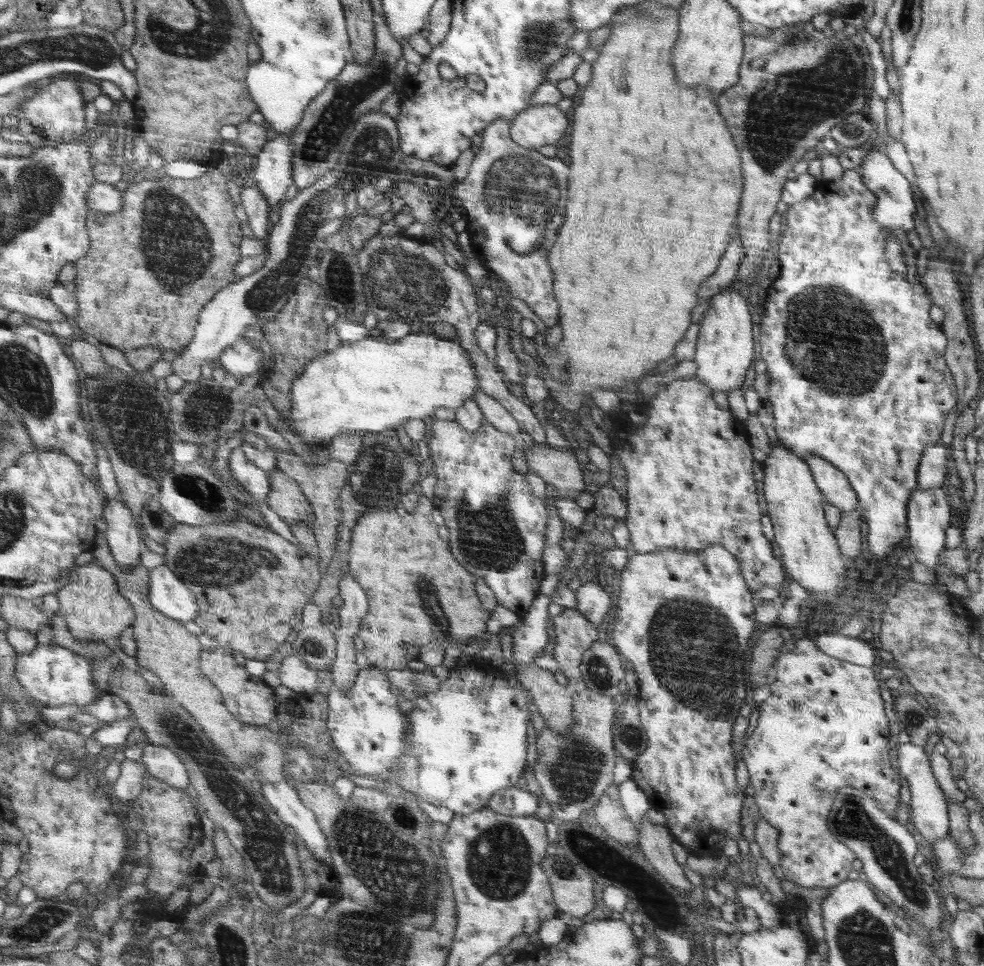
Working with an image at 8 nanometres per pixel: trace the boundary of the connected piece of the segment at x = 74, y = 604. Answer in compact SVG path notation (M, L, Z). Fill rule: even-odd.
M96 561L74 569L70 580L57 595L63 615L79 639L111 643L137 621L136 610L123 595L117 576Z

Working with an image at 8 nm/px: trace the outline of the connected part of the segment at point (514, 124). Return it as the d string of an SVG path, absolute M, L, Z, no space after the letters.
M556 104L529 106L511 121L512 140L524 148L555 145L568 130L568 118Z

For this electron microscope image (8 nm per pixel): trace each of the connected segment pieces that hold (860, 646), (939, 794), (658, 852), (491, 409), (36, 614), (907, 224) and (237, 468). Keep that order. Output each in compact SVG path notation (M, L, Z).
M841 633L822 634L816 638L815 645L828 656L852 664L872 667L879 661L877 651L860 637L845 636Z
M895 743L895 754L897 756L897 766L902 777L905 777L911 792L910 819L916 830L920 832L921 838L932 842L941 839L949 832L949 804L946 795L940 789L932 769L930 768L930 758L926 755L924 748L909 744Z
M646 815L642 817L638 846L650 863L649 867L655 869L657 874L662 875L674 888L688 894L692 884L672 854L670 845L673 840L667 826L652 823Z
M477 390L474 401L482 411L483 420L491 424L500 432L506 432L510 436L519 436L521 430L516 419L495 398Z
M11 594L4 595L1 612L11 625L24 627L33 633L51 626L52 622L52 616L40 610L32 600Z
M869 150L864 162L858 169L863 176L864 184L877 196L876 211L873 217L886 230L895 231L896 229L908 230L914 228L912 214L916 210L916 202L910 192L908 180L900 174L900 171L891 163L884 150Z
M239 448L231 450L228 467L232 479L254 499L264 502L270 493L270 473L264 472L246 460L244 452Z

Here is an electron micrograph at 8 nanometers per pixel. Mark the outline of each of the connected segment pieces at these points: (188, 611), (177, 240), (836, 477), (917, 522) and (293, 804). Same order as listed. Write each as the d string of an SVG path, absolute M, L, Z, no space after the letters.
M166 563L151 570L151 602L181 623L193 620L200 612L195 596Z
M216 167L207 170L202 176L188 180L165 178L161 175L149 177L143 174L137 182L124 192L125 205L120 212L105 215L100 211L95 211L90 214L87 227L91 232L91 251L89 255L75 262L78 274L74 281L76 286L74 293L79 300L79 313L72 320L81 332L86 332L100 339L102 343L121 348L125 353L137 351L144 347L160 347L165 351L176 350L177 352L184 350L184 347L195 336L199 324L199 315L202 314L203 307L210 303L224 287L240 280L240 277L236 277L235 270L236 263L240 260L240 240L244 236L242 236L242 230L240 230L240 222L234 216L234 202L228 194L228 184L226 182L228 182L226 176L220 174L220 170Z
M807 455L806 461L812 470L815 483L828 503L836 506L840 511L855 511L858 504L857 493L848 484L846 474L821 456Z
M916 486L907 506L908 544L916 560L928 568L938 564L938 554L944 548L944 530L950 526L950 506L942 487L922 489Z
M262 781L258 784L268 804L276 811L283 824L294 827L296 834L316 860L333 868L326 837L322 834L314 813L301 803L293 785L286 781Z

